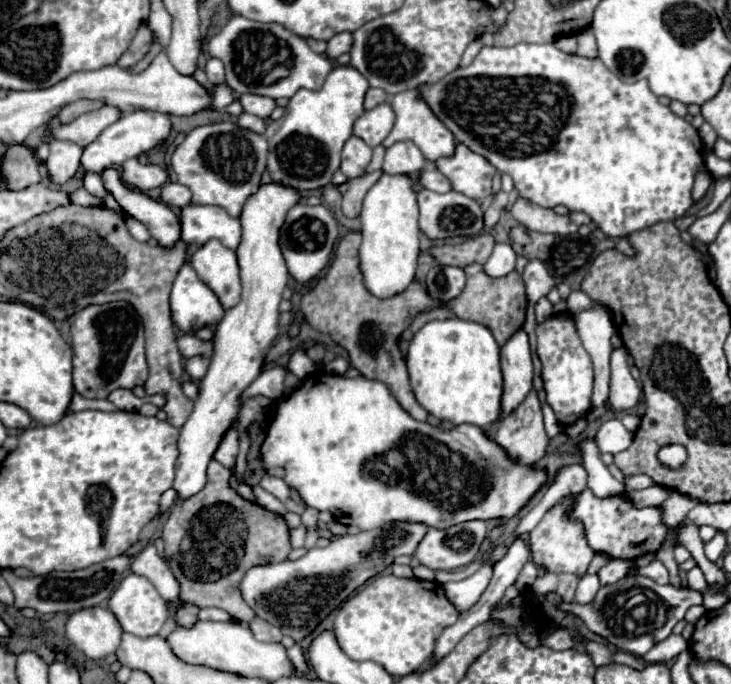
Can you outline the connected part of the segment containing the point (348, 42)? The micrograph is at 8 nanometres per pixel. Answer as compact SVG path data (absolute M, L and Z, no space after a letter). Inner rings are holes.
M338 33L334 35L330 41L328 41L328 49L326 49L326 55L330 59L336 59L340 57L342 53L348 53L352 49L352 33Z

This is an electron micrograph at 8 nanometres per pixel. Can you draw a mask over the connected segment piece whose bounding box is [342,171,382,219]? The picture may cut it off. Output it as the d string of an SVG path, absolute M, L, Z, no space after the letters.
M374 171L374 173L366 173L362 177L350 179L350 187L348 191L342 195L342 213L350 219L356 219L360 215L362 209L362 199L366 195L366 191L378 181L378 177L382 175L382 171Z

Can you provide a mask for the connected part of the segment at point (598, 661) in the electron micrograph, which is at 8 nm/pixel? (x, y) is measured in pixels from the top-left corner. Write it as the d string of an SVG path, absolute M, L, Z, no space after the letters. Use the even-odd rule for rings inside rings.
M588 641L586 643L586 651L590 653L592 661L596 667L604 667L604 665L612 665L614 659L612 659L612 653L608 651L606 645L600 645L600 643L594 643L594 641Z

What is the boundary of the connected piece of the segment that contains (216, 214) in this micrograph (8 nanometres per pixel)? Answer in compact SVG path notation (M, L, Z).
M186 205L180 209L180 237L188 245L204 245L208 239L218 239L230 249L240 243L240 221L232 219L216 205Z

